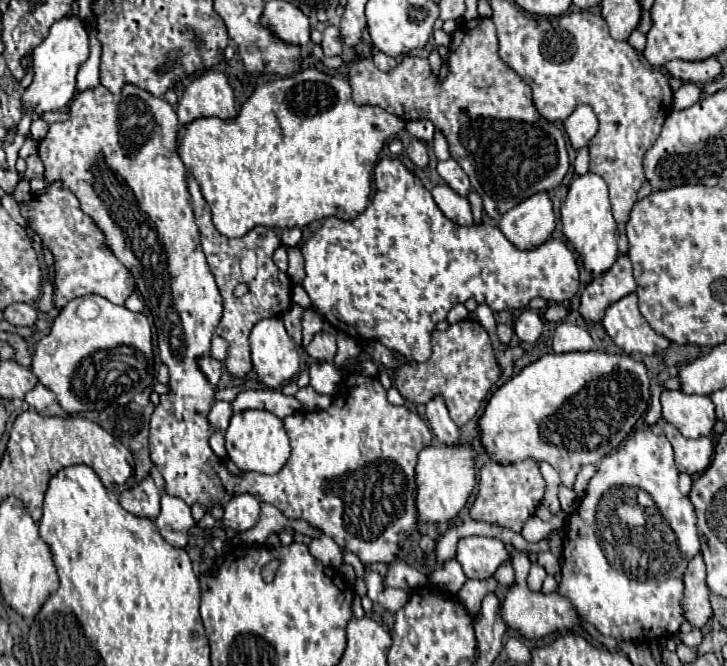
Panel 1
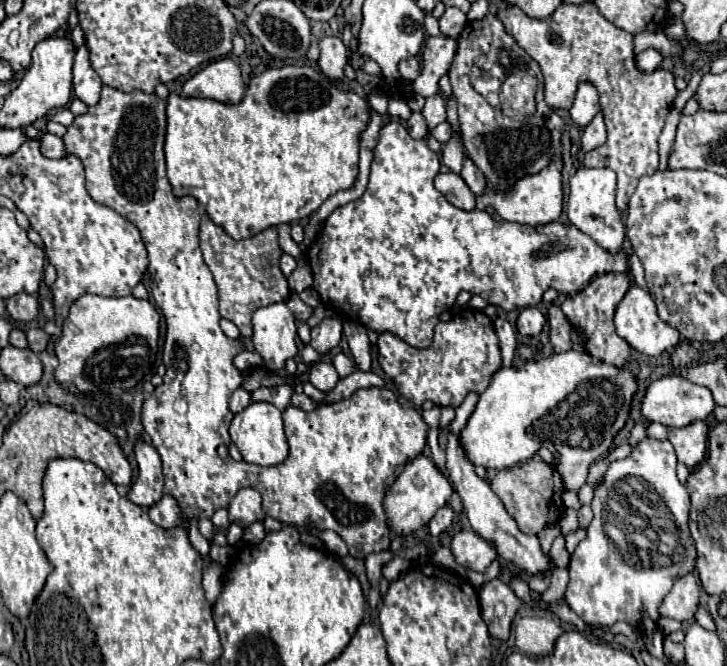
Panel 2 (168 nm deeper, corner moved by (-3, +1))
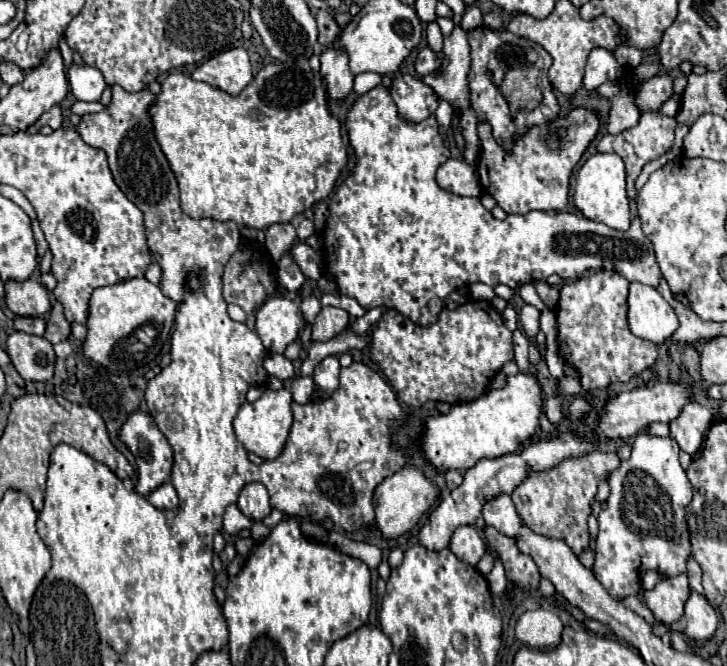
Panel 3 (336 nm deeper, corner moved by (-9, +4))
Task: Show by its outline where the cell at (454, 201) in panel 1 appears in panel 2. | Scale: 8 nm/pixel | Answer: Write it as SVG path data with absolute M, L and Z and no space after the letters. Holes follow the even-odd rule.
M438 173L434 179L434 187L446 197L448 203L452 203L458 209L472 211L476 209L476 197L468 189L468 185L462 181L460 175L456 173Z

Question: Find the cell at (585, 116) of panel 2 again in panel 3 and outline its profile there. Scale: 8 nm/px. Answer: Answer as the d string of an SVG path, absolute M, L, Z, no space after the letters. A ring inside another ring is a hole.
M592 48L588 54L586 74L584 74L584 88L594 92L600 84L608 80L618 80L622 74L622 66L614 58L614 54L606 48Z

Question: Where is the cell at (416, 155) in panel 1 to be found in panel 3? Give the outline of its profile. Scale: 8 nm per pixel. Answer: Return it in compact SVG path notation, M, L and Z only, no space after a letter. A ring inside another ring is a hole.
M404 74L394 78L390 94L394 98L394 104L398 106L400 118L404 118L406 122L422 122L438 108L436 92L426 86L418 76Z

